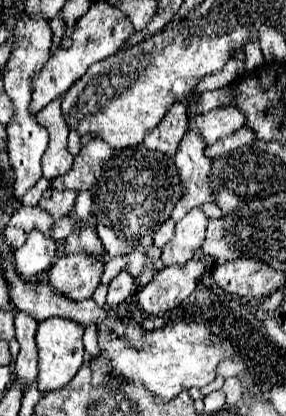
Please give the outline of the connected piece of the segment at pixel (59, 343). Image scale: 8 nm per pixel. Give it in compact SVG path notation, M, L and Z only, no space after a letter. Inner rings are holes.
M47 318L43 322L39 322L37 328L37 350L39 350L39 392L47 394L53 390L63 388L79 370L79 366L83 364L83 326L73 322L73 320L65 320L65 318Z

